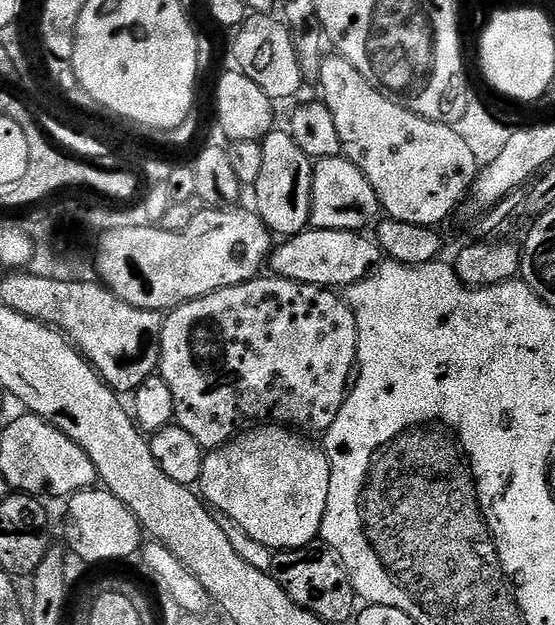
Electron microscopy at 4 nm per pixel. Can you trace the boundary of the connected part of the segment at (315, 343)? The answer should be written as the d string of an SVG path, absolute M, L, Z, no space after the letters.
M257 276L230 288L215 290L212 294L202 296L198 300L190 300L186 304L176 307L164 319L164 327L160 333L160 369L158 374L164 378L174 400L175 425L181 426L206 452L216 450L231 438L241 433L245 424L279 424L295 428L300 432L323 432L334 424L334 416L344 403L344 395L350 389L350 379L356 366L356 349L358 348L358 328L356 314L348 307L347 301L340 298L335 289L314 284L302 284L298 280L286 280L275 276Z

